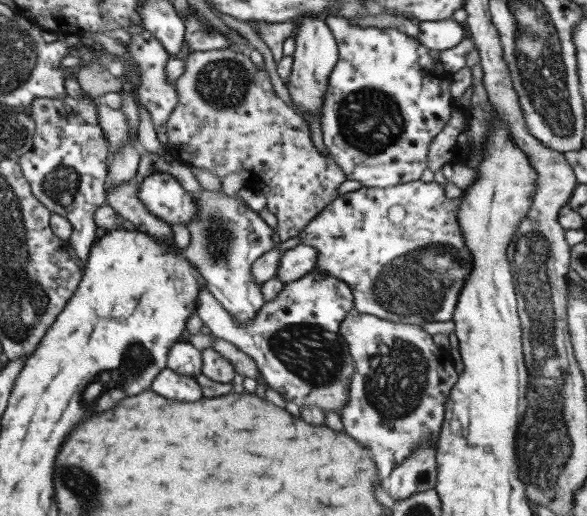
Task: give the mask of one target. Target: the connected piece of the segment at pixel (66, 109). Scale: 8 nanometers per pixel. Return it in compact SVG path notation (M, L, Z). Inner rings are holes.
M66 95L62 99L40 97L40 99L32 101L27 111L34 119L34 137L32 138L31 149L16 160L30 184L34 197L52 213L65 217L72 224L72 235L68 240L74 248L77 265L83 267L96 239L97 225L94 222L96 209L107 203L107 159L111 155L110 143L104 137L104 129L98 123L96 100L88 95L84 95L80 99L70 97L70 95Z

